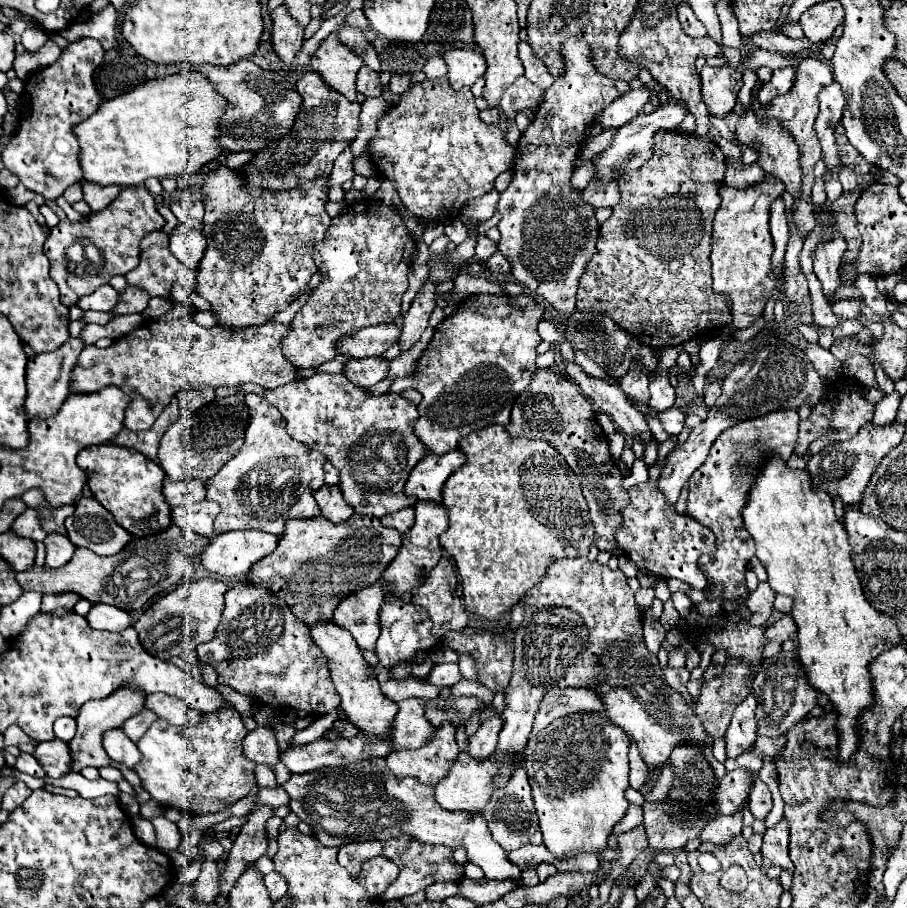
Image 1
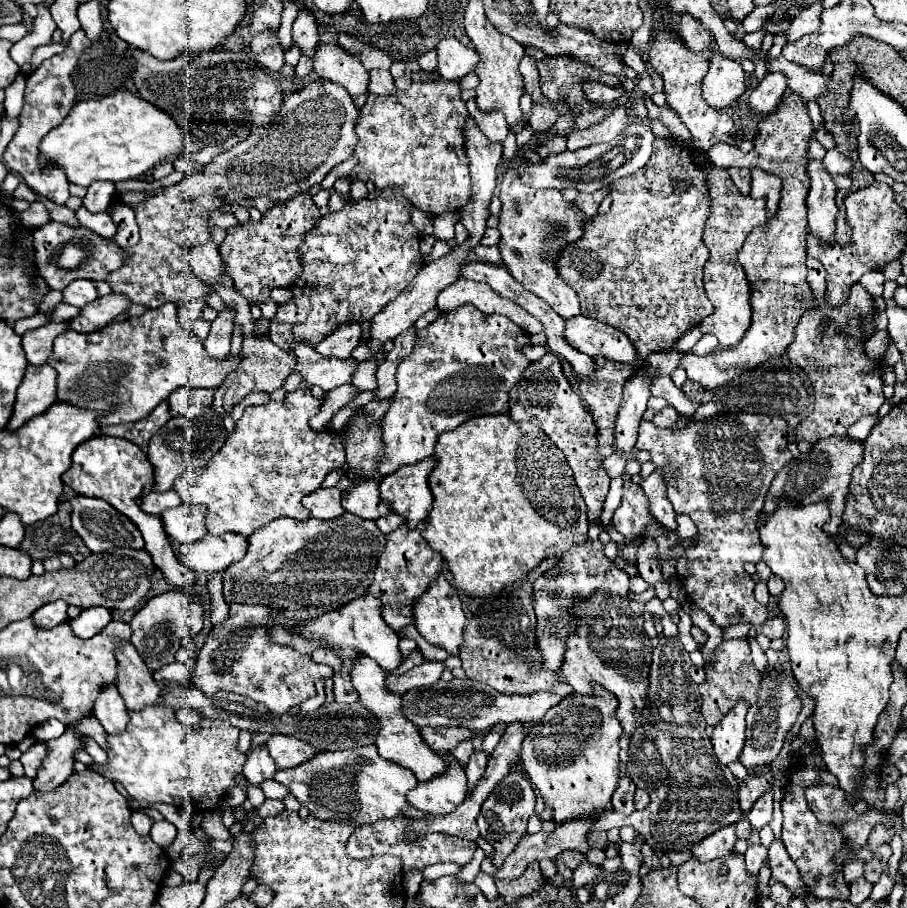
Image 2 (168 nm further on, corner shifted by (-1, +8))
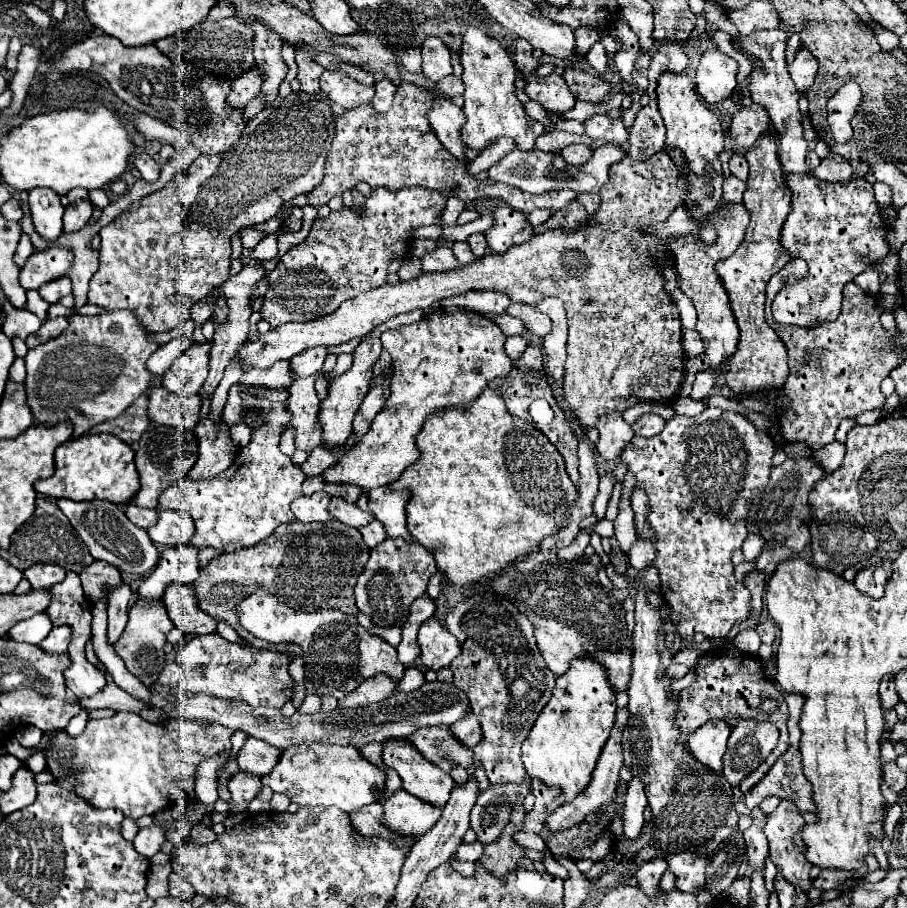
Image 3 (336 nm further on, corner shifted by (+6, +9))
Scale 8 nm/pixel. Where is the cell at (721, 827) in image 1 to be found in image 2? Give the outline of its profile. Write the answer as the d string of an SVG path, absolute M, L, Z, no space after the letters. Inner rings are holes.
M735 826L721 828L721 832L715 832L713 836L707 836L697 846L693 846L691 848L691 858L699 860L699 862L709 862L709 860L715 860L715 858L723 858L723 856L731 854L735 840L737 840Z

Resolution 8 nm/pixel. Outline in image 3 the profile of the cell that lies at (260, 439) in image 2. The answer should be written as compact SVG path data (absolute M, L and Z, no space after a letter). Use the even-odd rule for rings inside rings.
M240 391L244 409L244 423L252 429L252 439L246 447L242 447L234 459L234 463L214 479L200 479L192 481L188 477L172 483L162 495L160 495L160 509L176 509L192 515L196 533L190 539L196 547L214 547L216 551L236 551L240 547L250 547L254 543L260 543L268 535L274 533L278 525L294 523L294 513L290 511L290 503L302 495L302 483L306 479L302 467L292 461L292 457L284 455L280 451L280 437L282 431L288 427L292 413L288 411L286 401L268 401L266 397L256 397L250 391Z

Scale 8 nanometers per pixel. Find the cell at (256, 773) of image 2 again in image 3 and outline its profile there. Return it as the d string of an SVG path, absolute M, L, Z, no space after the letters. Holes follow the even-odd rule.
M238 771L228 781L228 789L232 793L230 811L246 813L248 811L248 801L258 795L258 791L262 789L262 783L260 783L258 775L246 775L246 771Z

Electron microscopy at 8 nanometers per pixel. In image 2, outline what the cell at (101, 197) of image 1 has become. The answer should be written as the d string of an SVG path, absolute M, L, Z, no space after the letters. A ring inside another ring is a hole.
M91 184L87 188L87 196L83 198L83 206L89 212L105 212L113 198L113 192L115 192L113 184Z

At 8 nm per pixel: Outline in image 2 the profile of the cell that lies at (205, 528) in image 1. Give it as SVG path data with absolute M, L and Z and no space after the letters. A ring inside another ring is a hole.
M181 504L177 508L165 510L161 514L163 528L169 538L177 540L179 544L193 544L201 540L205 532L205 508Z

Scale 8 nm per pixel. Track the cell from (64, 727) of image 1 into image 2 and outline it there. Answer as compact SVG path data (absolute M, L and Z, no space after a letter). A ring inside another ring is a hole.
M49 720L49 722L39 724L29 736L33 736L37 742L49 742L49 740L61 736L63 732L65 732L65 724L61 724L59 720Z

